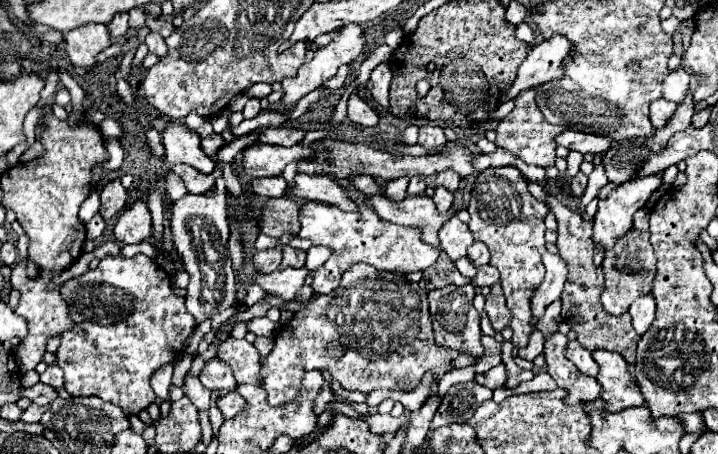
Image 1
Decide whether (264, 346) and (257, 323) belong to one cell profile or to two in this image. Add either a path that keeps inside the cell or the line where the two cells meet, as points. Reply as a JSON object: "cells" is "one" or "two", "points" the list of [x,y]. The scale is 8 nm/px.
{"cells":"two","points":[[257,337],[266,336],[268,338],[274,339]]}

